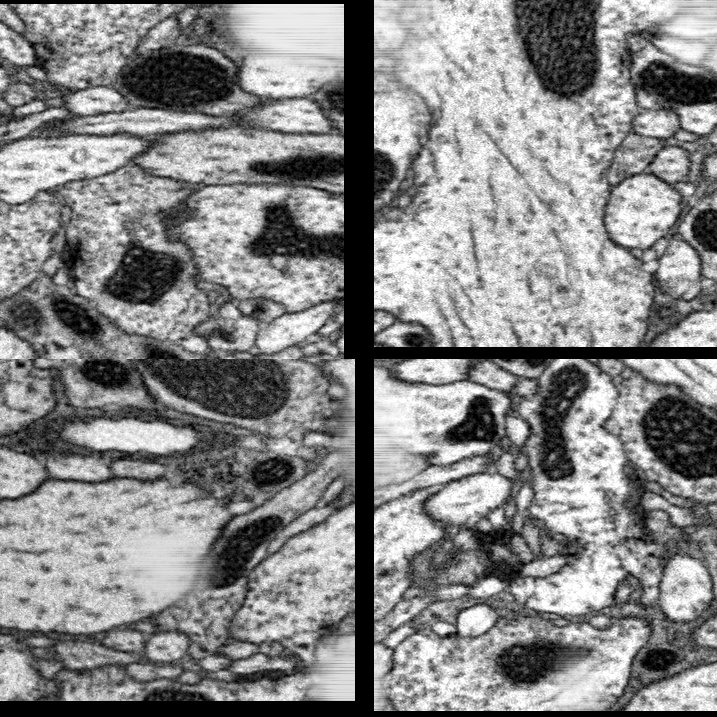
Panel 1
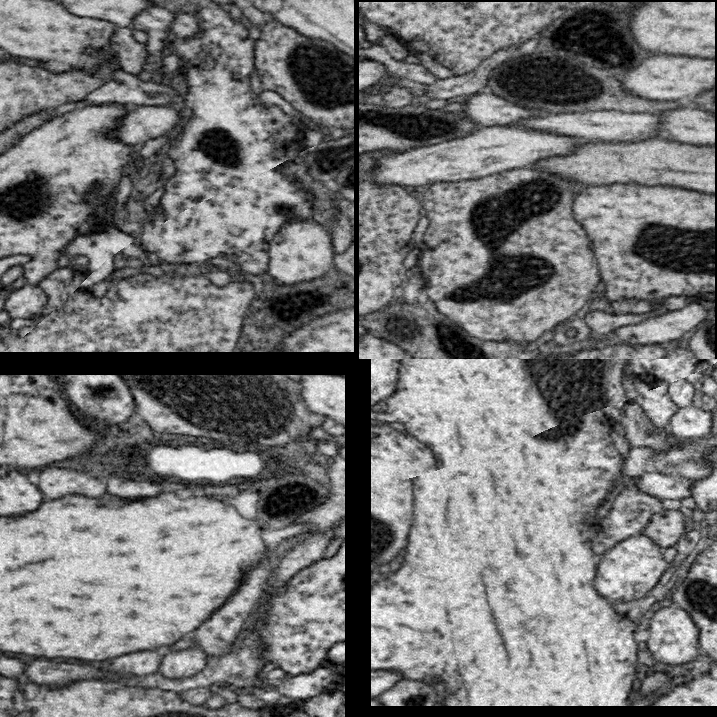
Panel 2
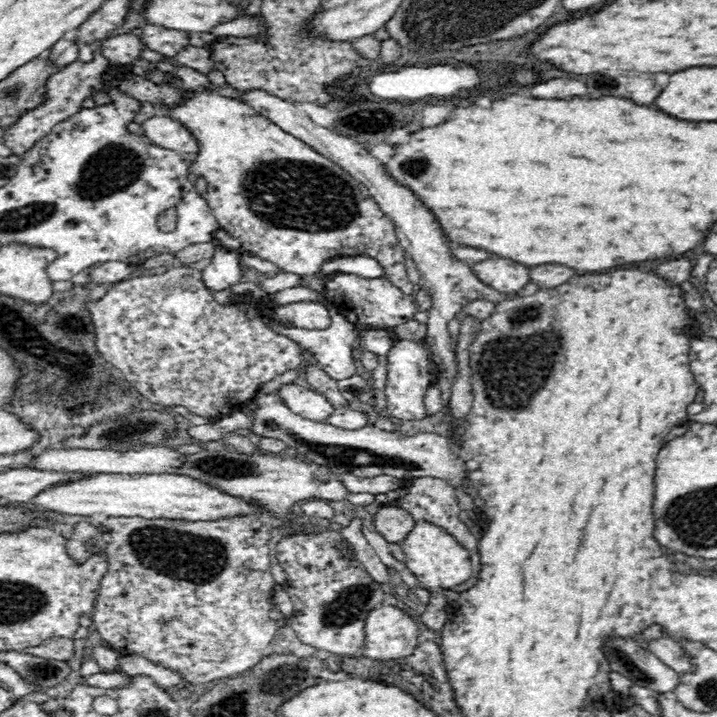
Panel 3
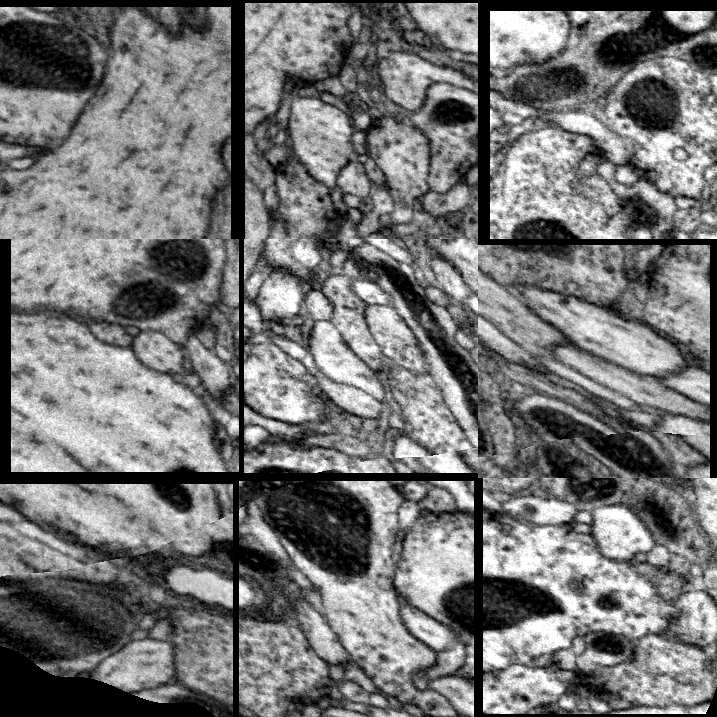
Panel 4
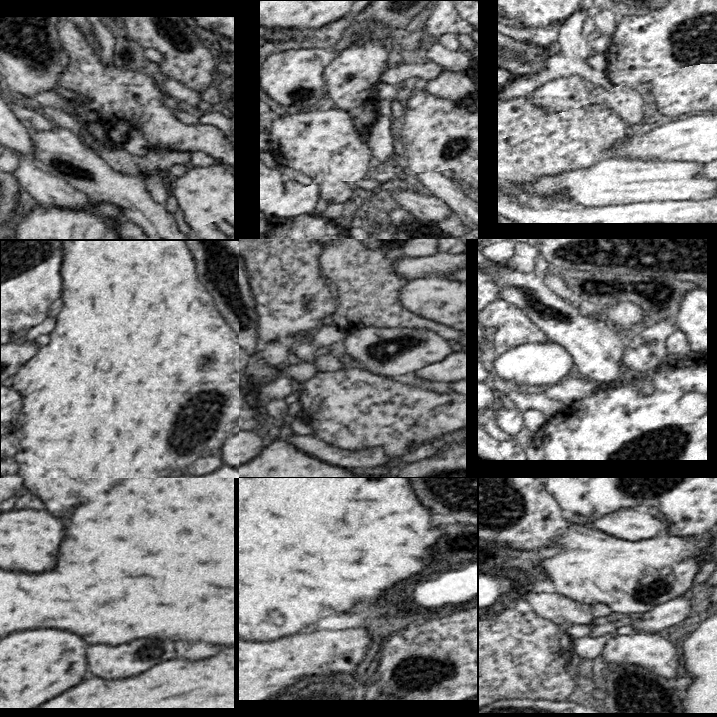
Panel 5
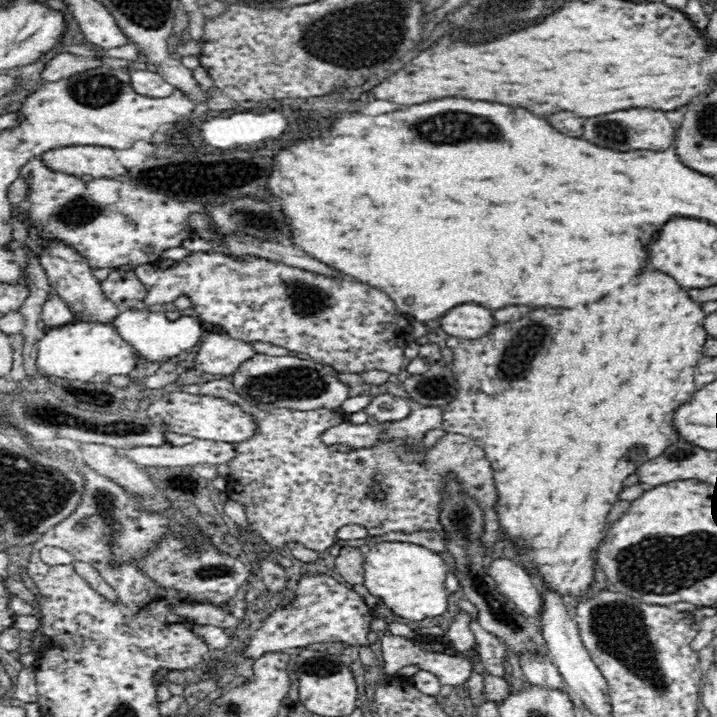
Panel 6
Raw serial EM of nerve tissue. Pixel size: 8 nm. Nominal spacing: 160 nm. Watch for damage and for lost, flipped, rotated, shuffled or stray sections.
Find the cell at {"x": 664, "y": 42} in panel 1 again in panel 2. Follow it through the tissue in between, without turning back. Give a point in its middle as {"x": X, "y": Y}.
{"x": 688, "y": 423}

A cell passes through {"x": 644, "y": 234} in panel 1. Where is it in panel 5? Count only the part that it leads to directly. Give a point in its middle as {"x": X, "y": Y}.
{"x": 217, "y": 207}

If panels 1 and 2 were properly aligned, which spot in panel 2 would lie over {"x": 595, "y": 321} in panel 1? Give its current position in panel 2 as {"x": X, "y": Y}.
{"x": 579, "y": 687}

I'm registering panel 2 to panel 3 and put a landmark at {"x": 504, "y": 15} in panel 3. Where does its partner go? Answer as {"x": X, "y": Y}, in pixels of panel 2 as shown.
{"x": 182, "y": 399}

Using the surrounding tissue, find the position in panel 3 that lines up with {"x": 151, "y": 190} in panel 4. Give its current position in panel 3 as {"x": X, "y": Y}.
{"x": 554, "y": 440}

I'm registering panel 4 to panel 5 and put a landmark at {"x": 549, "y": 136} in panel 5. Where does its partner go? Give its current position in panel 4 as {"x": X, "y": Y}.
{"x": 547, "y": 277}

